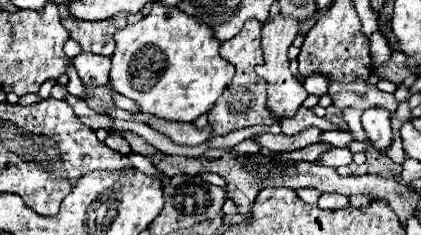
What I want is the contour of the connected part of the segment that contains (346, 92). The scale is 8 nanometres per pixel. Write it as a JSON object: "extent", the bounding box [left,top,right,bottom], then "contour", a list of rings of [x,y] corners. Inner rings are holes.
{"extent":[328,80,398,118],"contour":[[[354,80],[354,82],[330,82],[328,94],[334,102],[336,108],[344,110],[344,108],[360,108],[360,110],[368,110],[372,106],[376,108],[384,108],[390,112],[390,118],[394,118],[398,102],[394,98],[394,94],[386,94],[380,92],[376,86],[366,84],[364,80]]]}

